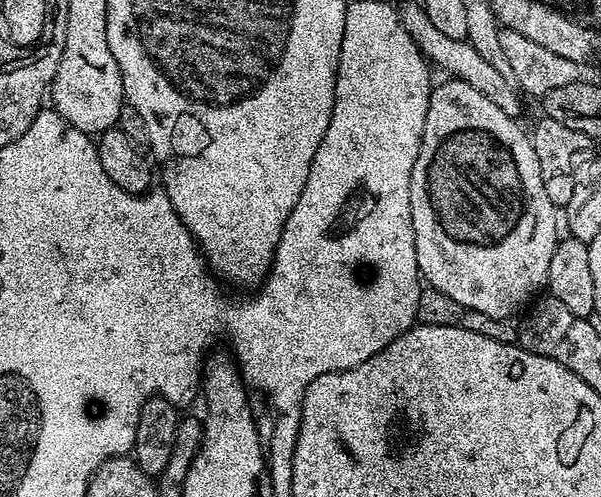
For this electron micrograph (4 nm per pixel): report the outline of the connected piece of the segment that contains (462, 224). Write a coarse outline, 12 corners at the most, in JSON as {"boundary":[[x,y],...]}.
{"boundary":[[433,85],[410,216],[420,277],[511,319],[558,210],[521,123]]}

